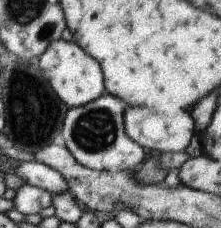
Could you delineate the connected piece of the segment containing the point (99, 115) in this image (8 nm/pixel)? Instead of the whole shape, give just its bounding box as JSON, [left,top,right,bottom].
[59,92,145,170]

